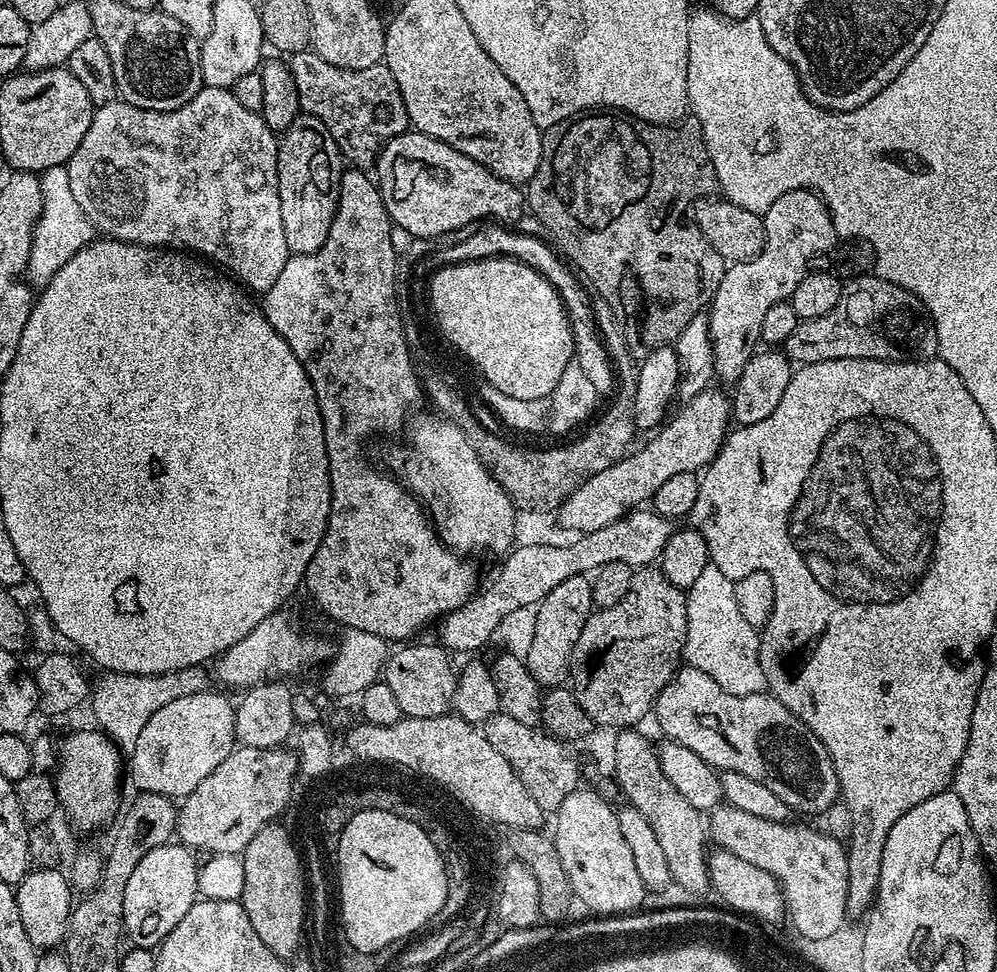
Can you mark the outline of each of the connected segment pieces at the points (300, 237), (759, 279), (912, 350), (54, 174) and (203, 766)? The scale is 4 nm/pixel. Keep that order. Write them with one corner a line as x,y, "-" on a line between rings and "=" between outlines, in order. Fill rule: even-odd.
302,114
298,118
294,118
294,122
279,137
278,147
278,198
282,202
282,230
286,230
286,246
289,253
301,256
302,254
314,254
318,250
322,250
322,242
326,242
326,234
330,234
330,226
336,217
336,203
340,200
340,178
346,171
346,161
340,155
340,147
334,142
334,138
330,134
330,130
319,120
317,116
=
807,188
782,194
782,198
762,215
764,248
754,258
725,267
722,282
718,282
718,290
706,312
716,376
724,379
728,386
735,385
746,362
750,362
757,351
762,321
770,306
778,306
783,300
791,301
794,290
798,290
798,282
809,273
810,258
823,252
831,253
838,244
836,227
823,198
=
869,274
853,276
843,285
838,306
822,318
802,320
800,325
786,338
782,351
793,365
803,366
823,360
841,360
842,358
862,358
863,360
934,360
938,356
938,334
936,321
928,313
928,308
913,294
894,282
881,276
=
59,164
47,168
39,173
39,178
42,186
42,214
32,229
32,245
26,273
27,283
32,286
47,284
53,272
66,266
66,262
74,258
78,250
82,250
94,239
92,223
86,218
82,206
78,206
74,194
70,194
70,174
67,167
=
216,690
187,695
186,698
177,698
162,706
151,715
150,720
142,729
137,745
130,753
132,760
132,784
137,793
149,792
171,798
189,796
217,766
222,766
232,749
237,747
236,739
236,710
233,701
228,701
222,693

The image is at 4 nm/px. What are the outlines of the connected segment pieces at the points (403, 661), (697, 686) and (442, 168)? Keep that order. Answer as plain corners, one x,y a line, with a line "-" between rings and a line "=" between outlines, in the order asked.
412,642
407,646
400,646
396,653
394,651
387,657
387,663
383,667
382,680
390,686
391,693
394,694
394,698
398,698
398,706
400,707
401,713
404,716
413,716
414,718
434,718
435,716
445,715
453,707
452,695
456,693
456,681
458,679
457,669
454,667
452,669
452,664
448,659
450,659
449,653
445,651
439,643
433,642
433,644
416,644
420,642
=
684,666
658,694
654,705
655,716
671,743
686,746
686,750
694,750
698,758
720,772
746,774
746,778
762,782
762,786
786,802
789,809
823,814
830,805
840,800
838,774
826,746
822,746
820,739
798,717
790,714
790,710
786,710
786,706
782,706
776,696
767,691
745,696
726,694
726,690
722,690
722,686
718,686
710,674
702,674
702,670
=
415,130
403,132
401,136
395,136
385,142
376,158
374,176
393,225
408,231
413,238
444,236
447,232
456,231
459,233
477,222
487,221
484,220
487,216
493,216
496,219
493,221
496,222
512,222
508,220
516,220
526,212
525,193
515,183
495,176
486,166
452,149
446,142
435,140

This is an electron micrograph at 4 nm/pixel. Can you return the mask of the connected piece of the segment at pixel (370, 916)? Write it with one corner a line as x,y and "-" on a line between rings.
385,813
358,814
348,823
348,832
340,844
340,914
339,927
344,928
354,950
378,952
391,949
392,944
407,938
411,932
428,924
444,912
447,896
447,870
438,870
433,847
410,822
396,820
396,815

